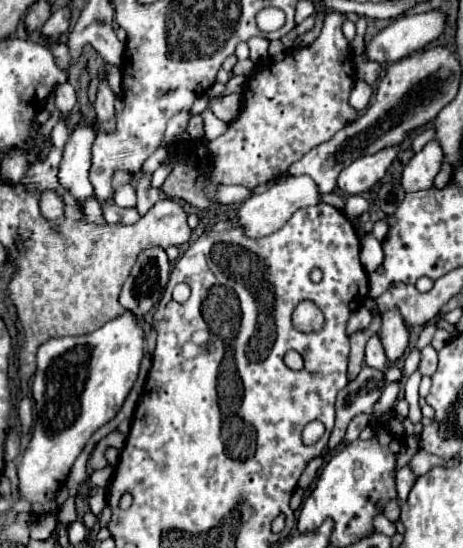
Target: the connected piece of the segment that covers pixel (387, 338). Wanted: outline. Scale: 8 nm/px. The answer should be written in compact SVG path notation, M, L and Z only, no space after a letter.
M366 299L364 307L370 311L370 313L378 313L380 315L380 321L382 321L382 327L378 331L378 337L384 345L384 351L386 351L386 357L390 361L396 361L398 357L402 357L402 353L406 351L408 347L408 327L404 325L402 317L400 317L400 311L398 309L392 309L392 311L386 311L386 313L380 313L378 307L376 307L376 301L374 299Z

